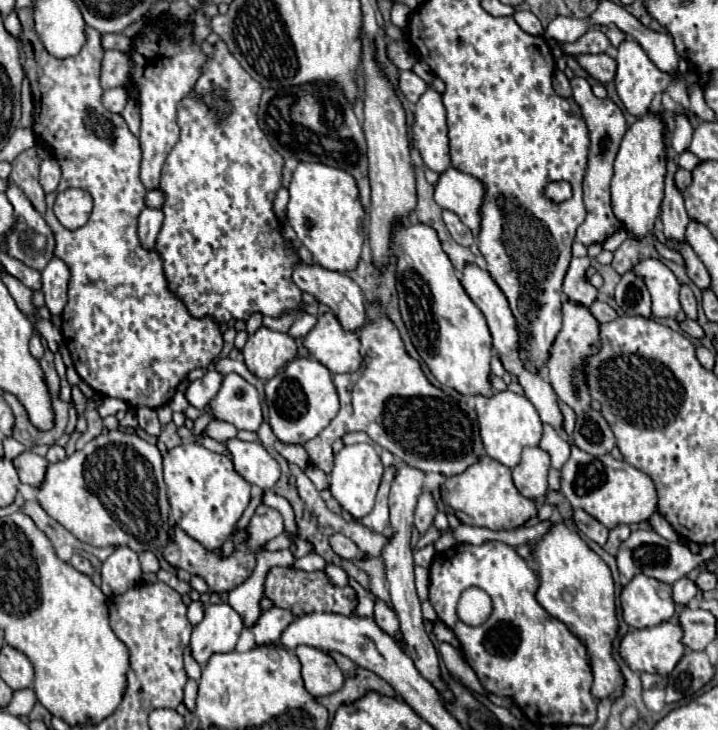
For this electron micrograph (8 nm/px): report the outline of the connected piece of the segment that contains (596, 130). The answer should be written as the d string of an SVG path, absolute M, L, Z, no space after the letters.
M574 77L572 81L572 89L574 89L574 101L580 107L580 113L586 121L588 127L588 137L590 137L590 147L588 147L588 161L586 161L586 171L584 171L584 205L586 205L586 219L584 223L578 227L576 239L580 243L584 243L586 247L592 243L604 243L606 237L610 237L614 231L618 231L622 225L620 221L616 221L612 207L610 207L610 179L612 179L612 165L620 147L620 141L628 129L626 119L622 109L610 99L598 99L592 89L590 83L582 77Z

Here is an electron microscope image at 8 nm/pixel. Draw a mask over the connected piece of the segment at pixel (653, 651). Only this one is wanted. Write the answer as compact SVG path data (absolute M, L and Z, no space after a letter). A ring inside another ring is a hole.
M668 621L656 627L628 631L618 645L622 661L632 671L658 675L668 675L684 651L684 645L680 645L680 627Z

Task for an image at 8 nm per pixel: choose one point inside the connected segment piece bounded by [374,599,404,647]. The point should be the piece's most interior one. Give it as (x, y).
(386, 618)

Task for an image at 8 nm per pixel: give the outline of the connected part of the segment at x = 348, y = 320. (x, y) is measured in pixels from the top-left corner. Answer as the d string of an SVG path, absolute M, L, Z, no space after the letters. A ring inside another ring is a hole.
M300 263L294 269L294 283L302 291L314 295L320 303L328 305L332 309L332 313L338 317L338 321L340 321L340 325L342 325L344 331L358 333L364 327L364 323L368 321L368 315L366 315L366 299L362 295L362 289L348 275L338 273L338 271L328 271L328 269L320 267L318 263L316 265L304 265L304 263Z

